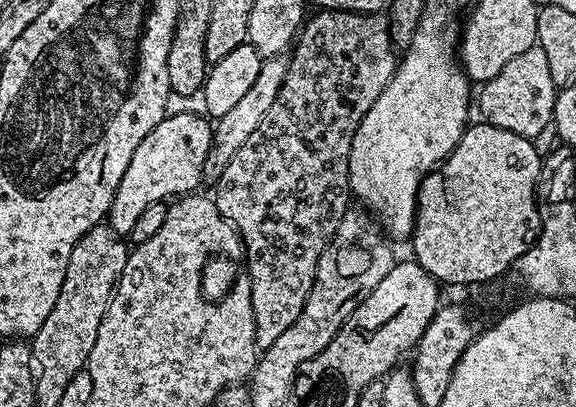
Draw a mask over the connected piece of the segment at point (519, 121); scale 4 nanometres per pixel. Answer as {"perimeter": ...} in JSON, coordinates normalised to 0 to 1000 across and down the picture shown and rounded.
{"perimeter":[[[938,113],[918,115],[910,120],[910,130],[889,140],[889,150],[882,150],[882,160],[875,160],[875,170],[868,170],[868,179],[861,179],[861,189],[835,206],[832,224],[837,226],[832,233],[828,226],[826,263],[828,270],[830,263],[837,270],[835,290],[858,312],[882,317],[882,327],[896,327],[903,337],[927,346],[932,344],[932,332],[946,327],[948,310],[953,314],[962,300],[965,216],[958,199],[958,179],[951,170],[951,140]]]}

